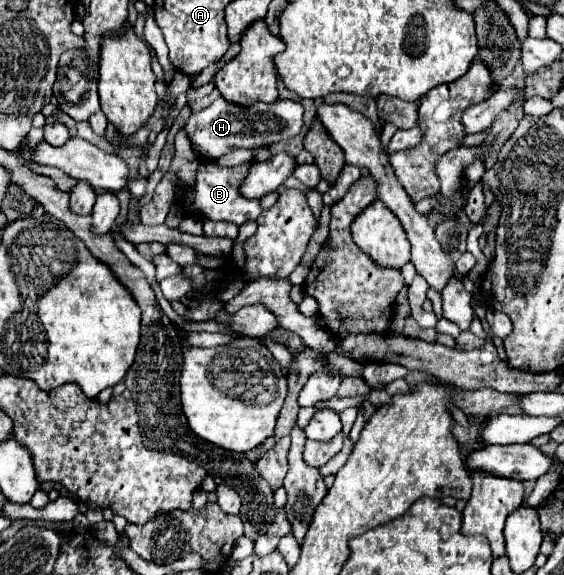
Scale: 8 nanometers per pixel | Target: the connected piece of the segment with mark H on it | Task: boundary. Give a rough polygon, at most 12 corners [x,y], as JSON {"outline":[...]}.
{"outline":[[219,97],[185,131],[203,159],[299,135],[303,105]]}

